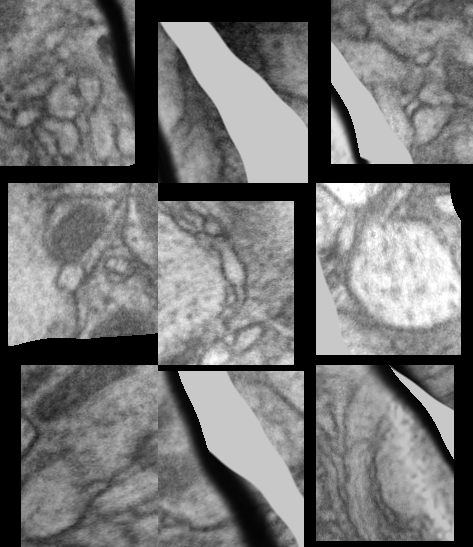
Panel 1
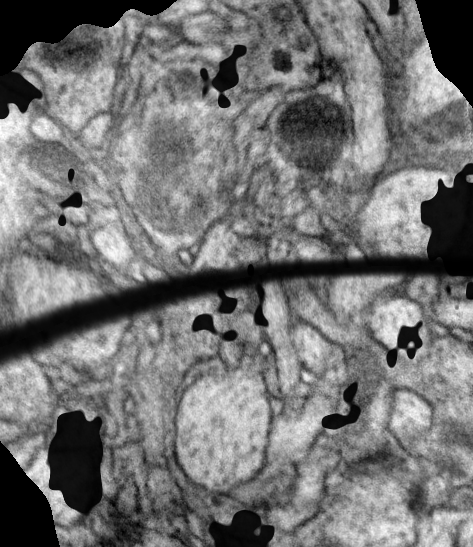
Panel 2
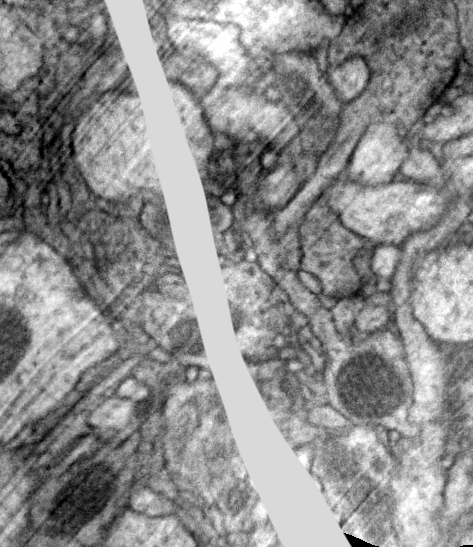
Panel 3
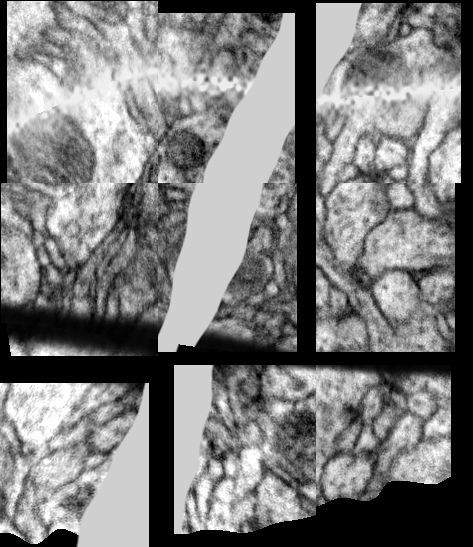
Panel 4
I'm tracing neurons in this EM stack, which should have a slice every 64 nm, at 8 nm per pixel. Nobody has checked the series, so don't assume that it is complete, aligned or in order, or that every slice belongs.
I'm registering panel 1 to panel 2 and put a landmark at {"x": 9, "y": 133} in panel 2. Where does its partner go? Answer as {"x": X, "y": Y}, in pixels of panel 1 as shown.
{"x": 34, "y": 283}

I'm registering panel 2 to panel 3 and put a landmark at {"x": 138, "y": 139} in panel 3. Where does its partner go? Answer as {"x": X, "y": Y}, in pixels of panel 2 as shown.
{"x": 236, "y": 435}

